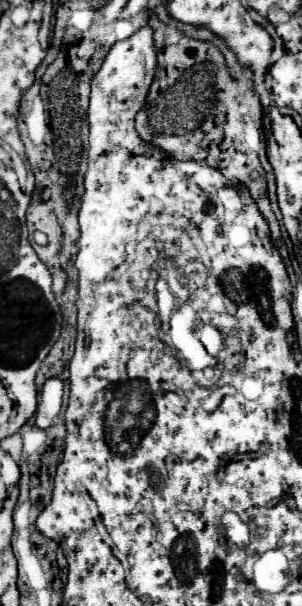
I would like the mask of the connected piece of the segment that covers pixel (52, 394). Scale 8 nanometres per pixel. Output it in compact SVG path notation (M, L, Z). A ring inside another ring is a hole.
M50 378L44 384L42 390L42 398L38 402L38 410L36 410L36 426L38 428L48 428L52 424L52 420L60 414L62 408L62 380L58 378Z

